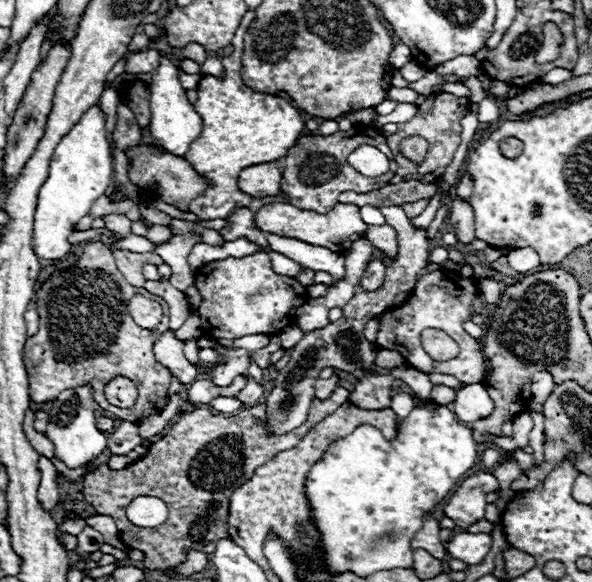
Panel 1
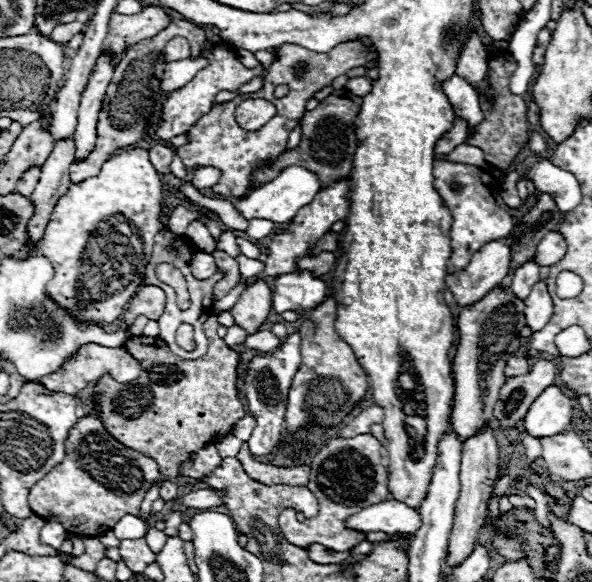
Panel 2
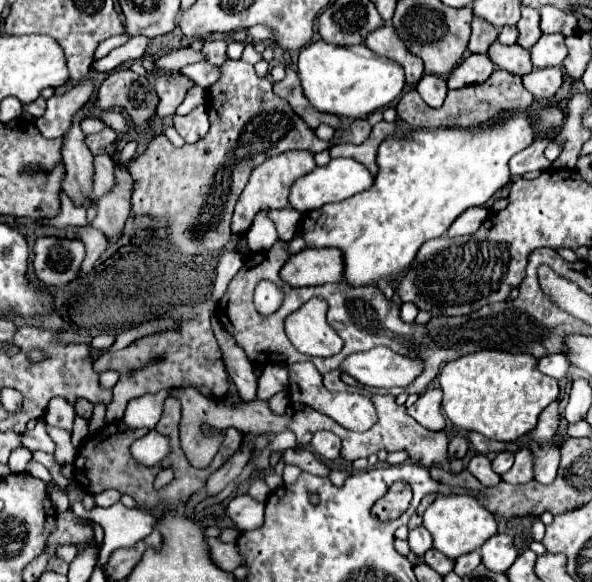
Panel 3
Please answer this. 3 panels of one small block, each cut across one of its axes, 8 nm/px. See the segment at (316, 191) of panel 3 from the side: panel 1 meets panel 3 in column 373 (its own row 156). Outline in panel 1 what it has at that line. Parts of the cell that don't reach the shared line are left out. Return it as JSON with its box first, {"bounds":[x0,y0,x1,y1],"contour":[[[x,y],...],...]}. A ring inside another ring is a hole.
{"bounds":[150,56,202,156],"contour":[[[164,56],[158,70],[154,72],[154,82],[150,84],[150,134],[160,146],[172,156],[186,156],[190,144],[202,132],[202,118],[196,114],[194,106],[186,98],[186,90],[178,82],[176,66]]]}

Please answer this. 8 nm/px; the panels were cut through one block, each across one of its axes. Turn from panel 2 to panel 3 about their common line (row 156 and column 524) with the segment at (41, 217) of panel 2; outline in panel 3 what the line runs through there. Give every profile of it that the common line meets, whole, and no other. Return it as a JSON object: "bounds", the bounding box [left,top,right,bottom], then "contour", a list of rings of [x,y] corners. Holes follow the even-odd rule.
{"bounds":[488,42,532,74],"contour":[[[494,42],[488,50],[488,58],[502,70],[514,72],[514,74],[528,74],[532,70],[530,52],[526,48],[520,48],[518,44],[506,46],[500,42]]]}

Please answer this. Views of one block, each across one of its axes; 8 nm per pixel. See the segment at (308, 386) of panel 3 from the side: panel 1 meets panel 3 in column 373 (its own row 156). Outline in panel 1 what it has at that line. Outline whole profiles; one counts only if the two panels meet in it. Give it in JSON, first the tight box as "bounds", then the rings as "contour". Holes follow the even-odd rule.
{"bounds":[400,136,428,162],"contour":[[[408,136],[402,144],[400,144],[400,152],[404,158],[408,158],[410,162],[424,162],[424,156],[428,152],[428,142],[420,136]]]}

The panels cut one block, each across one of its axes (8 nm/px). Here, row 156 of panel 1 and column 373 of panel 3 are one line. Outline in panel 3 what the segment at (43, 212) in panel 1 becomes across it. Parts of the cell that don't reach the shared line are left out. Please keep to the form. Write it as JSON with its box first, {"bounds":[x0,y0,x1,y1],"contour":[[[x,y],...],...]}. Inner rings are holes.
{"bounds":[298,40,404,118],"contour":[[[316,40],[302,48],[298,60],[298,76],[310,104],[322,112],[364,118],[376,110],[384,110],[404,90],[404,68],[384,56],[374,54],[368,46],[334,46]]]}

